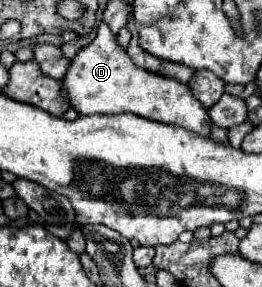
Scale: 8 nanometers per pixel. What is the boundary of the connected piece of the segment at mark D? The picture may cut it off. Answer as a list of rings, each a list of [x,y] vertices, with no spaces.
[[[101,20],[103,32],[83,48],[69,66],[69,72],[63,78],[63,90],[69,96],[71,106],[79,114],[119,114],[131,112],[155,122],[181,126],[201,136],[209,136],[211,118],[207,110],[197,102],[187,84],[181,84],[173,78],[161,78],[149,70],[133,66],[125,48],[117,44],[117,36]]]

